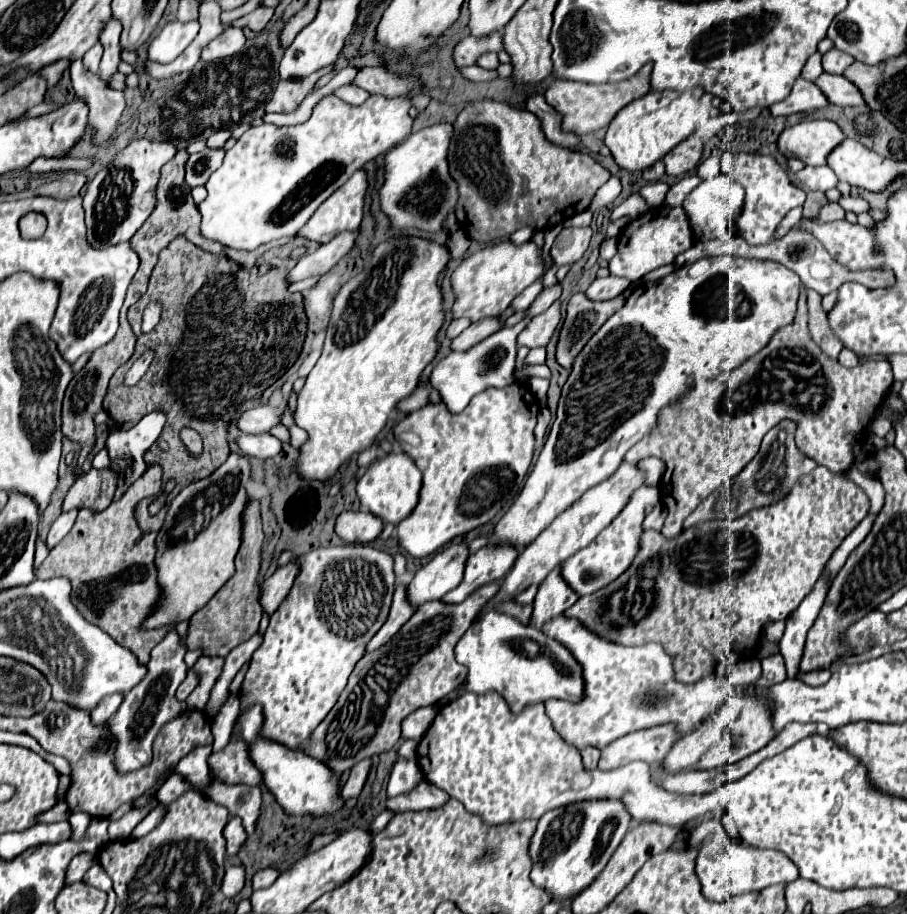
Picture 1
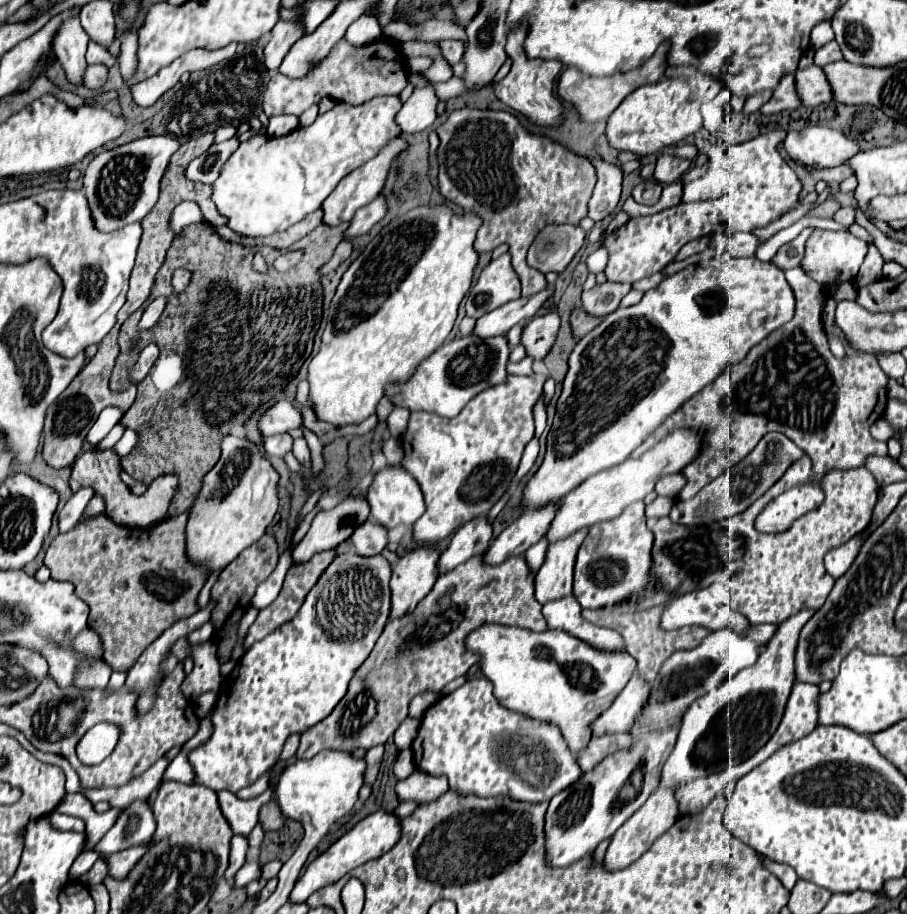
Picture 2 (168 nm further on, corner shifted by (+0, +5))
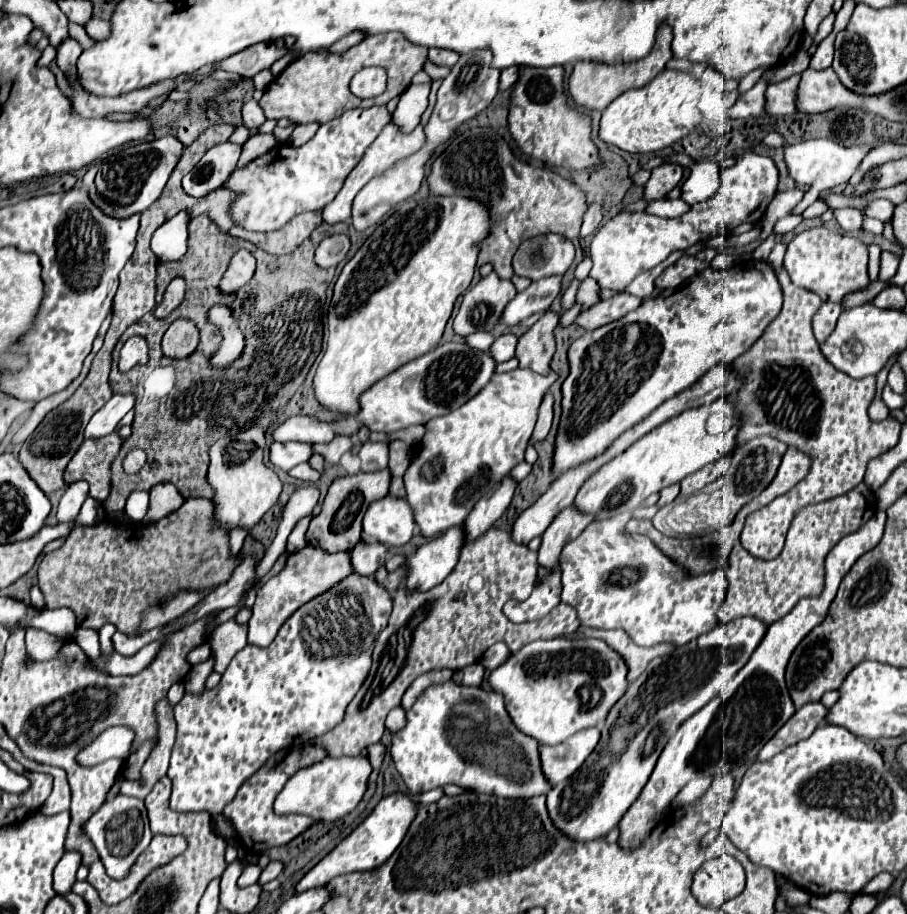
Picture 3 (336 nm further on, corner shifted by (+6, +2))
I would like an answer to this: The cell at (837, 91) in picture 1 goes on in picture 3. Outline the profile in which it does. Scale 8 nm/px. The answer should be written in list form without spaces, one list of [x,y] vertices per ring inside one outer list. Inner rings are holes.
[[[799,74],[773,82],[765,90],[765,114],[769,116],[791,116],[797,114],[795,108],[795,90],[799,84]]]

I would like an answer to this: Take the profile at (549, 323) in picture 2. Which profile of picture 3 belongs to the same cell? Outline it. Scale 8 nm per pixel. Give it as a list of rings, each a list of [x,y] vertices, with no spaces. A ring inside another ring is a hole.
[[[547,310],[517,342],[517,360],[519,368],[533,370],[541,376],[547,376],[551,372],[549,364],[555,354],[555,338],[553,330],[559,324],[559,314],[553,310]]]

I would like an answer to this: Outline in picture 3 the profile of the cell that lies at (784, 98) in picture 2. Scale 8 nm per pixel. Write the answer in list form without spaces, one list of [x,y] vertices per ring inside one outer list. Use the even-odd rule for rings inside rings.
[[[763,78],[757,80],[757,84],[741,94],[737,102],[727,110],[729,118],[757,118],[763,114],[763,92],[767,88],[767,82]]]

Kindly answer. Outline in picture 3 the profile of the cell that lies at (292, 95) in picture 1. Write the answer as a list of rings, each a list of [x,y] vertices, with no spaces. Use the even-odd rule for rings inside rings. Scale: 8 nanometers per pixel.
[[[399,32],[389,34],[377,34],[365,38],[361,44],[353,46],[341,56],[335,54],[303,54],[295,58],[265,90],[261,98],[261,108],[265,110],[267,118],[291,118],[299,124],[307,122],[319,122],[325,124],[337,116],[341,116],[349,108],[369,108],[373,104],[387,104],[391,98],[401,96],[407,86],[411,84],[411,78],[423,70],[423,64],[427,60],[427,48],[425,46],[413,46],[409,44]],[[367,66],[381,66],[387,70],[387,92],[383,92],[379,98],[361,100],[349,92],[349,80]]]

